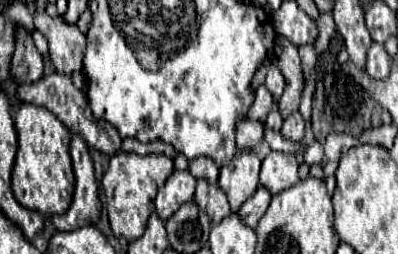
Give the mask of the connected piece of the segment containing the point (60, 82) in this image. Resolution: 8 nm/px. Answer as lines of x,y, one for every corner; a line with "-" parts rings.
52,73
46,79
40,79
36,83
20,83
16,89
16,95
18,95
18,101
22,101
22,103
40,105
40,107
46,107
48,111
52,111
72,133
80,135
90,147
98,149
100,153
116,155
120,151
122,137
118,135
118,131
110,123
96,119
92,115
92,111
88,111
88,101
84,99
84,93
72,85
72,79
68,75

